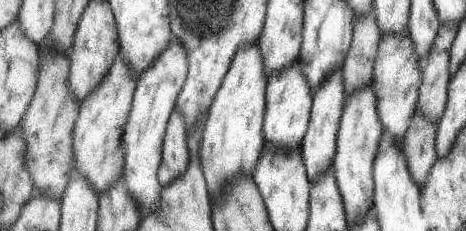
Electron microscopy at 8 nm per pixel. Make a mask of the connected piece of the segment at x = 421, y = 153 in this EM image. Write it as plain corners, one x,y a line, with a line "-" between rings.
422,113
413,116
409,131
404,137
404,157
410,169
412,179
418,185
424,185
437,155
435,149
435,135
437,122
428,119

